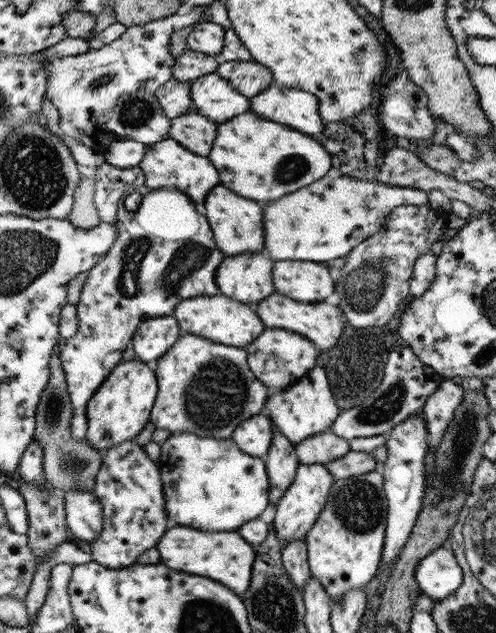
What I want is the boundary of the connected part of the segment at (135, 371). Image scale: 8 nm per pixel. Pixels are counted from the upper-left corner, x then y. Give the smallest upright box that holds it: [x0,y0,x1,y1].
[85,358,158,453]

